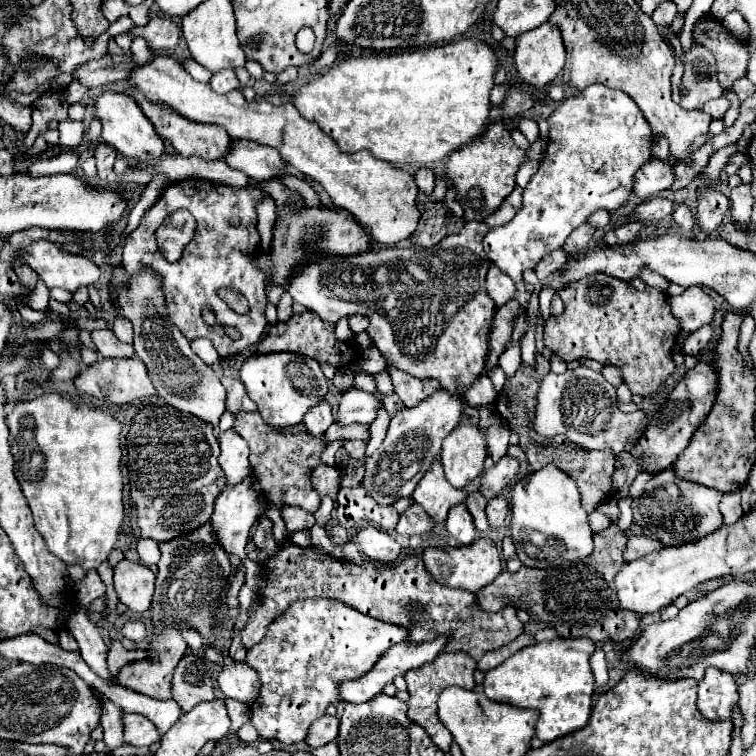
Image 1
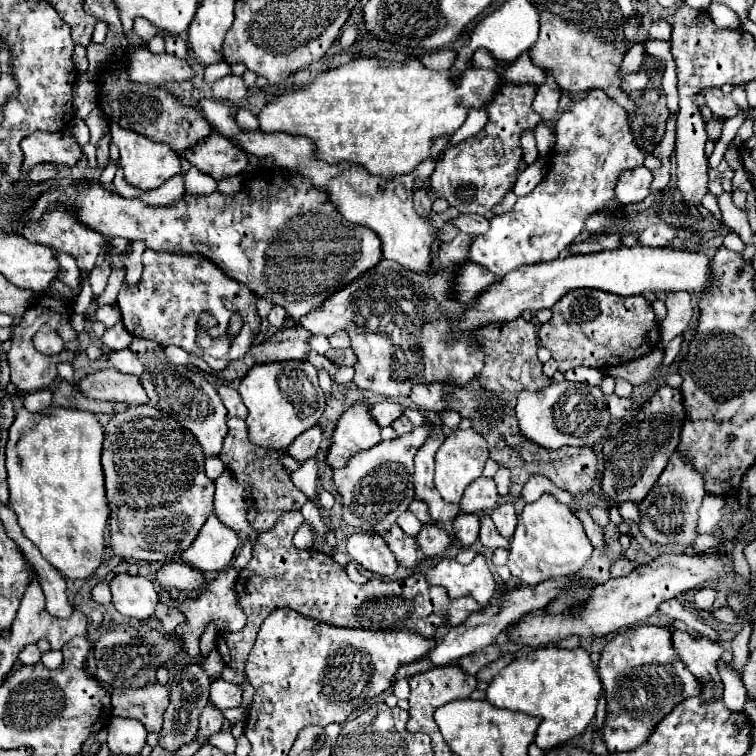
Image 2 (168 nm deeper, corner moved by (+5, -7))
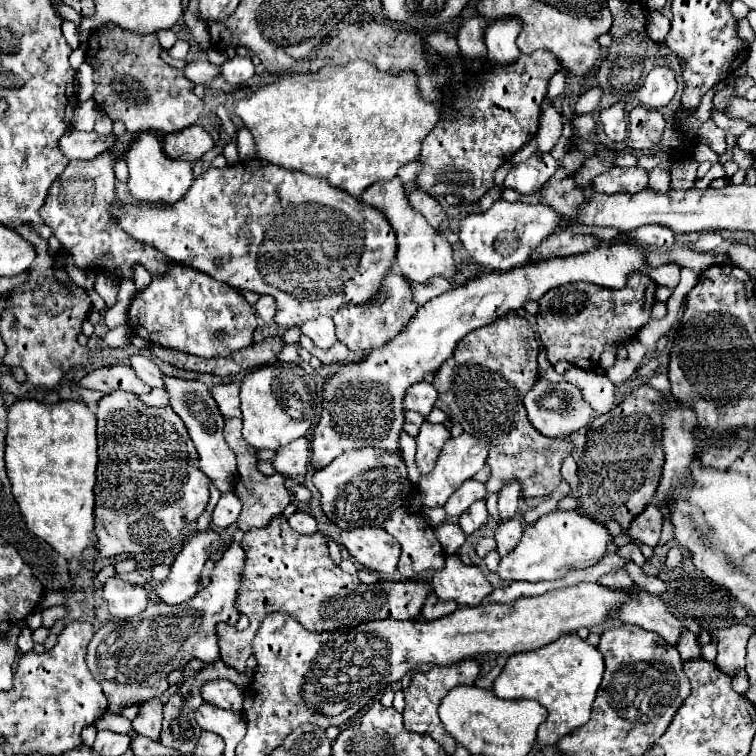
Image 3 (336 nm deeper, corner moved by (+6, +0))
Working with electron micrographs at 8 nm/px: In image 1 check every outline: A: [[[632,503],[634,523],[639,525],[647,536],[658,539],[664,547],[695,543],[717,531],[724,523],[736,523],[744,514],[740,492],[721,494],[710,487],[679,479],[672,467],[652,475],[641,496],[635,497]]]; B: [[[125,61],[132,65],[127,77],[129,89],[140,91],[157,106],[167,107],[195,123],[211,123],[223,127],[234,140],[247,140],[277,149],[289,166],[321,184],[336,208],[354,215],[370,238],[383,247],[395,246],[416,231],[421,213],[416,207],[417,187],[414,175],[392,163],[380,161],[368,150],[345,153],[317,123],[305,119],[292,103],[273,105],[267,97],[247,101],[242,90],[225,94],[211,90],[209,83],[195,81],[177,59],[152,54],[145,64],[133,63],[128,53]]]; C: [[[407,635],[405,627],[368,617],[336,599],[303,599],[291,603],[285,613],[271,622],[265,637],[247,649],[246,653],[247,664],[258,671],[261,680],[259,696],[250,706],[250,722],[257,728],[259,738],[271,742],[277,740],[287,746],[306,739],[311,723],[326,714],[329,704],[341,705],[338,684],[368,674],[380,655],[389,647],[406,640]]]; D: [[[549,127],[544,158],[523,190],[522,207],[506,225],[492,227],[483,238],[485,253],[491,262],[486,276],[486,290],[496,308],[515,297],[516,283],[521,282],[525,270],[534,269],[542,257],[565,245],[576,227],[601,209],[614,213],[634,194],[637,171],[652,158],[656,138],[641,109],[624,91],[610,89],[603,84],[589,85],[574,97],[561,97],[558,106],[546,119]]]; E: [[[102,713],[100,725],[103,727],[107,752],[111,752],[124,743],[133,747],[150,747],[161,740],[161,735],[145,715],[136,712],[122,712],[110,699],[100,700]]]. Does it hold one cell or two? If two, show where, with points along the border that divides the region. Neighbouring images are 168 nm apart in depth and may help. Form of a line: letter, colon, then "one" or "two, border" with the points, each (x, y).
A: two, border (723, 494), (718, 502), (718, 507), (721, 517), (725, 522)
B: one
C: one
D: two, border (491, 262), (503, 272), (515, 283)
E: two, border (124, 712), (121, 715), (121, 722), (125, 742)

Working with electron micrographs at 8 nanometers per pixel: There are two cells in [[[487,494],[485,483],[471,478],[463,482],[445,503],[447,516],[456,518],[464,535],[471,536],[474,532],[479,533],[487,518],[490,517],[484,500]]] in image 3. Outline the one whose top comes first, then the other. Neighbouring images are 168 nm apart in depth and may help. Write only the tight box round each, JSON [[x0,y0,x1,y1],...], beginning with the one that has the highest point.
[[445,478,487,519],[456,500,490,536]]

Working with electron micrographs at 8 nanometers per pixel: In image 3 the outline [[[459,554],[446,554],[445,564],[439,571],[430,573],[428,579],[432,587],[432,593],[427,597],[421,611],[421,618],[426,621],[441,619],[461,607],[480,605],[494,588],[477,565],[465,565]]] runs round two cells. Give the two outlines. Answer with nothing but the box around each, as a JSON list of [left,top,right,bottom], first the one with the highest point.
[[428,554,494,607],[421,593,461,621]]

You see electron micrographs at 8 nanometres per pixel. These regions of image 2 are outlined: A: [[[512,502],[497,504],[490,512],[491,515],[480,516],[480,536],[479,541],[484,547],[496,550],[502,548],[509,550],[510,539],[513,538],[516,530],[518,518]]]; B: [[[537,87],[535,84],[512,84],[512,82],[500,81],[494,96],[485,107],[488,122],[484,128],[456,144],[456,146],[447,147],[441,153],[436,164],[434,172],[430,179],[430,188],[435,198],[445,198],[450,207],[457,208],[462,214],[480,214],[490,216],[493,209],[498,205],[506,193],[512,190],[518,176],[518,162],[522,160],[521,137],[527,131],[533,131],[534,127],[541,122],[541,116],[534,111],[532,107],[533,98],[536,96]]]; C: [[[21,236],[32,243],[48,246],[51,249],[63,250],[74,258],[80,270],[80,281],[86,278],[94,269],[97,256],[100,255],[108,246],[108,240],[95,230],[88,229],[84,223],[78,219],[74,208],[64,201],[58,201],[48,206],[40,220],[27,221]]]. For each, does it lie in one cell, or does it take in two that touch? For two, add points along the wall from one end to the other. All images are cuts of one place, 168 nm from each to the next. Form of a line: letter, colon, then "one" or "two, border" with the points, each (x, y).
A: two, border (490, 516), (489, 518), (497, 530), (509, 540)
B: one
C: one

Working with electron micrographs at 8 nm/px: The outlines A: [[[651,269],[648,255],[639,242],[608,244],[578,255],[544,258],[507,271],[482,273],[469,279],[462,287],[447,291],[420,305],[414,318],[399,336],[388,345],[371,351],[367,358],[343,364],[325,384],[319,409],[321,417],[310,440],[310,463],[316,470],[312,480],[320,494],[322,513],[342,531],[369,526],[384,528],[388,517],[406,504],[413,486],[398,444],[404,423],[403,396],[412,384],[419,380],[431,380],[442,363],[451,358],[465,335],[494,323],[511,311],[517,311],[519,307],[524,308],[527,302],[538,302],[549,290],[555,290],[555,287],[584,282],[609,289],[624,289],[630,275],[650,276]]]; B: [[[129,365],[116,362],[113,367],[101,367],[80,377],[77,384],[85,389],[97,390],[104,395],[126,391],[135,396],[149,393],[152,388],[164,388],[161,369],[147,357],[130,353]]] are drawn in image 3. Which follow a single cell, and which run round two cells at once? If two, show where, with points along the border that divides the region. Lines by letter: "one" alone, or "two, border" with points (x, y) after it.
A: two, border (399, 452), (373, 446), (362, 446), (341, 452), (331, 462), (316, 470)
B: two, border (129, 363), (131, 369), (152, 387)

